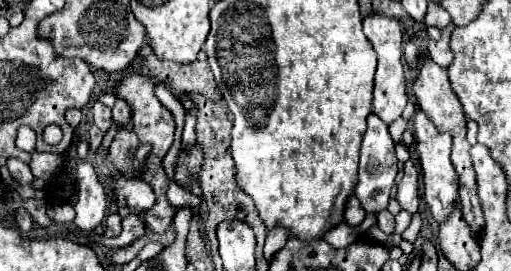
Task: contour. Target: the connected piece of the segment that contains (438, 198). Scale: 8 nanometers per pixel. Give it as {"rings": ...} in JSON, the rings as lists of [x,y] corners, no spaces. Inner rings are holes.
{"rings":[[[420,108],[412,114],[410,118],[412,122],[412,132],[414,132],[414,140],[416,140],[416,154],[418,154],[418,162],[422,168],[422,176],[424,176],[424,200],[432,210],[432,216],[442,222],[446,220],[446,216],[454,210],[454,204],[458,200],[458,174],[450,162],[450,136],[438,132],[438,128],[430,122],[430,118],[426,116],[426,112],[420,112]]]}

